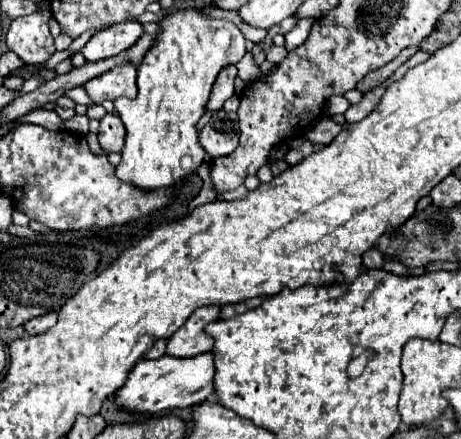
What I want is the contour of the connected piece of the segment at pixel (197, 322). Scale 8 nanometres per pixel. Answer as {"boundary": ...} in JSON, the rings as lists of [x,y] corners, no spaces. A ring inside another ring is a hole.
{"boundary":[[[202,306],[200,310],[196,310],[188,322],[178,328],[172,338],[168,338],[168,346],[166,346],[166,354],[174,356],[174,358],[192,358],[196,354],[204,354],[212,350],[212,340],[208,338],[208,334],[204,334],[204,326],[214,322],[220,316],[220,308],[218,306]]]}

